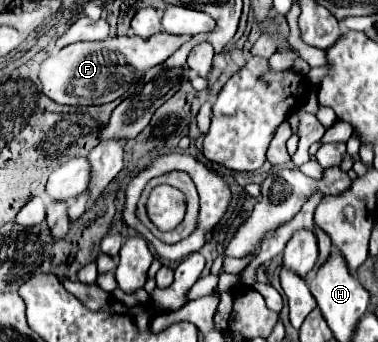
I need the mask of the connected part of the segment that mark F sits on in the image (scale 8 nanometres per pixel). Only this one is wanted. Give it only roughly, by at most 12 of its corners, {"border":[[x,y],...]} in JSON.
{"border":[[189,39],[71,43],[41,63],[59,105],[111,103]]}

